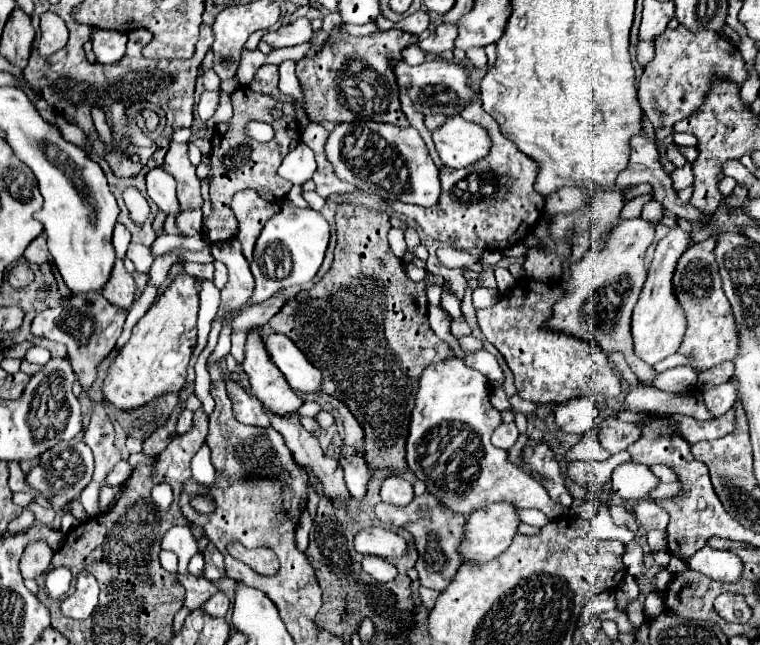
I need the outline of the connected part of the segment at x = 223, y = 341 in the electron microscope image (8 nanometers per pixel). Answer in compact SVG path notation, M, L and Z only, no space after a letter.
M222 326L222 332L220 332L220 338L218 338L218 344L214 348L214 354L210 356L210 362L218 362L220 358L224 358L228 352L230 352L230 326Z

